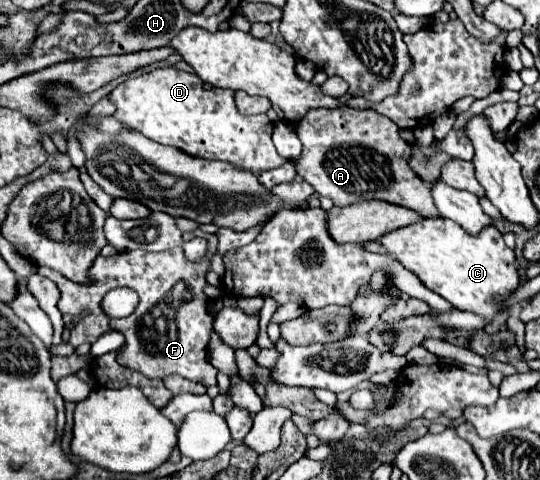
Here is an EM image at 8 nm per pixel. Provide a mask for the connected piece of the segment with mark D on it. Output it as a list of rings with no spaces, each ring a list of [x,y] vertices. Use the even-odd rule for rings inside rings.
[[[173,66],[155,68],[119,84],[113,92],[109,92],[109,100],[117,106],[113,114],[115,120],[155,142],[171,144],[191,156],[223,160],[255,176],[287,162],[279,156],[271,142],[273,122],[267,114],[239,114],[235,92],[221,88],[205,90],[203,82],[191,72],[179,72]]]

